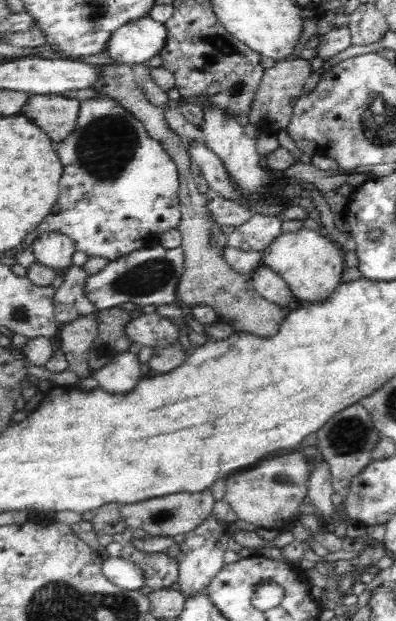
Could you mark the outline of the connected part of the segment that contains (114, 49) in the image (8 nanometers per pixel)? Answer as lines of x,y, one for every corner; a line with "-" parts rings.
151,16
135,19
111,35
107,55
121,64
144,64
165,47
167,28

